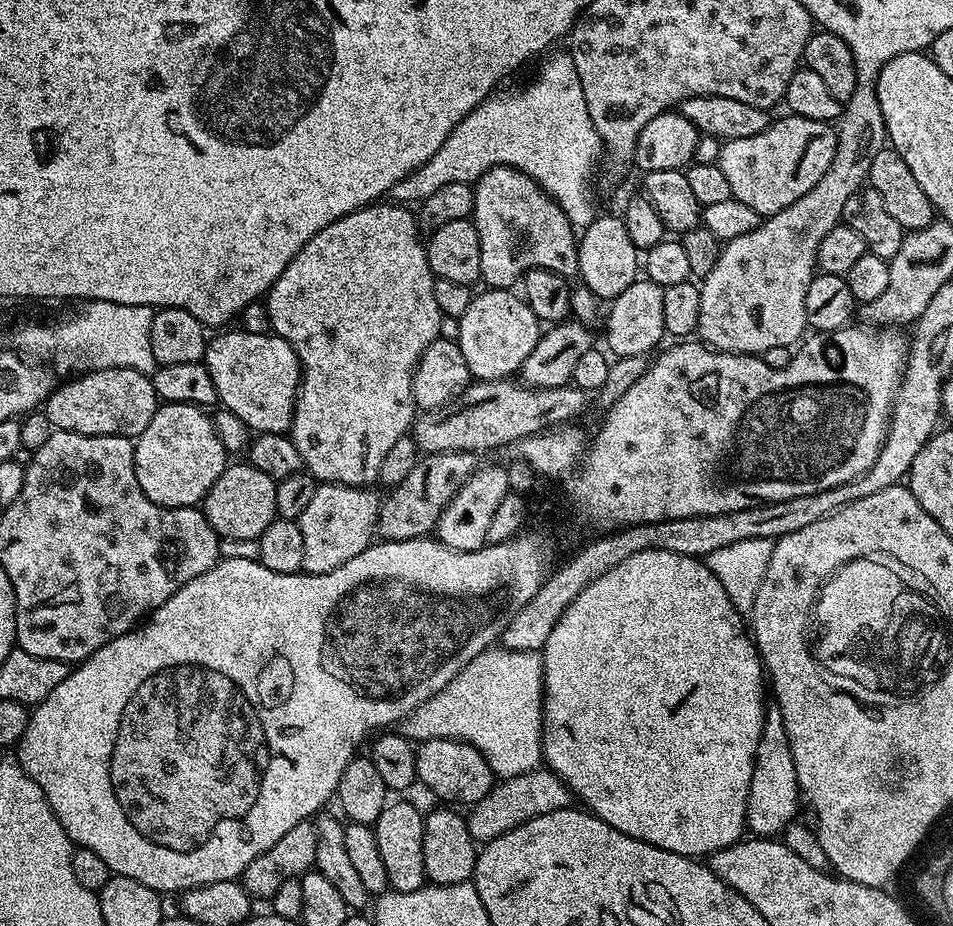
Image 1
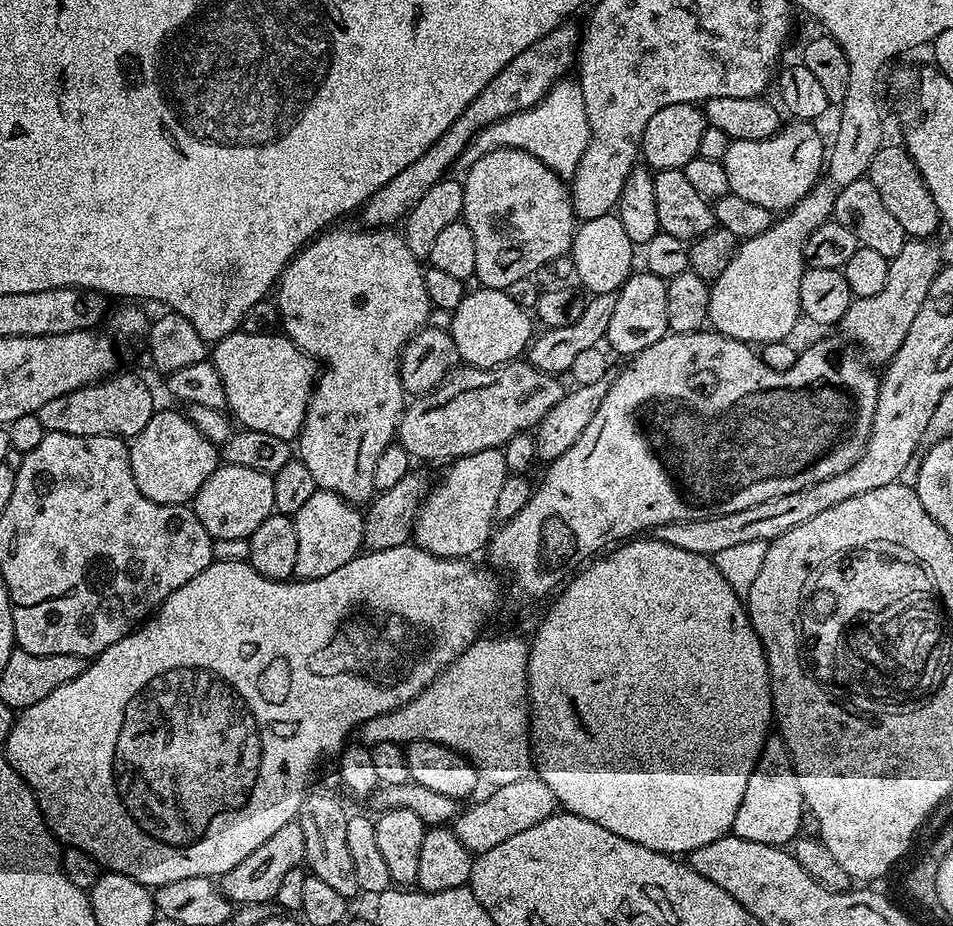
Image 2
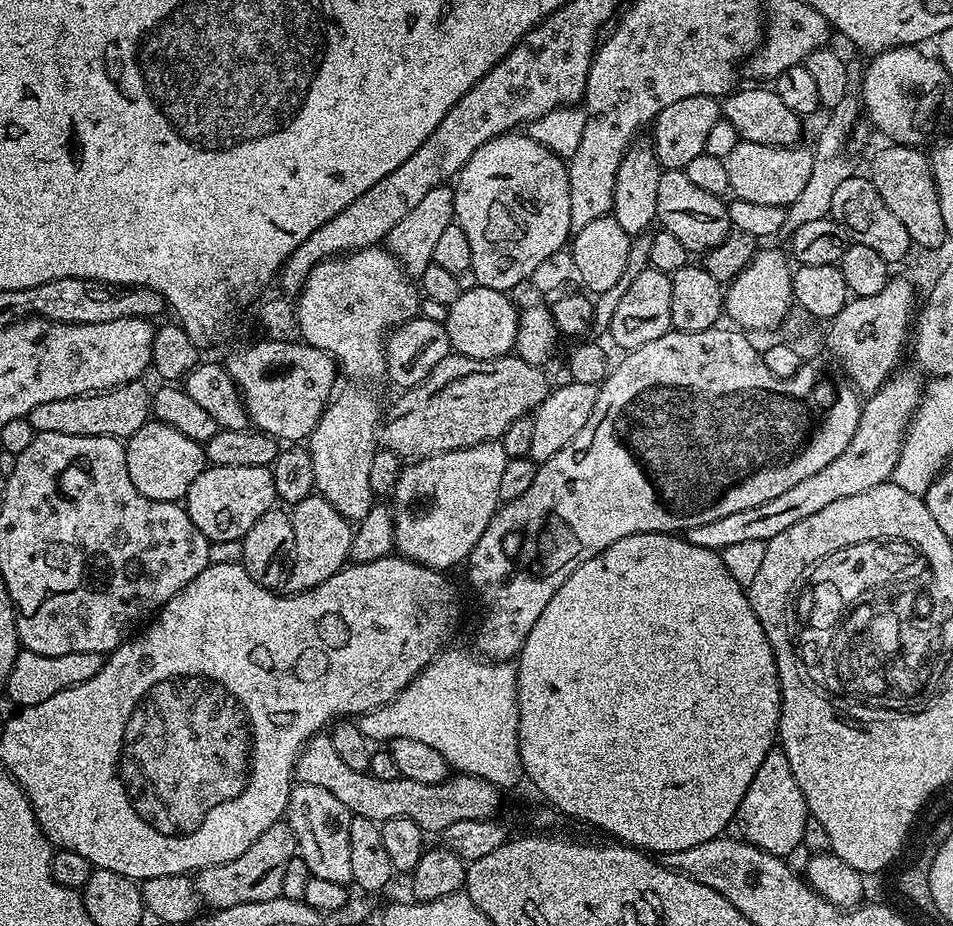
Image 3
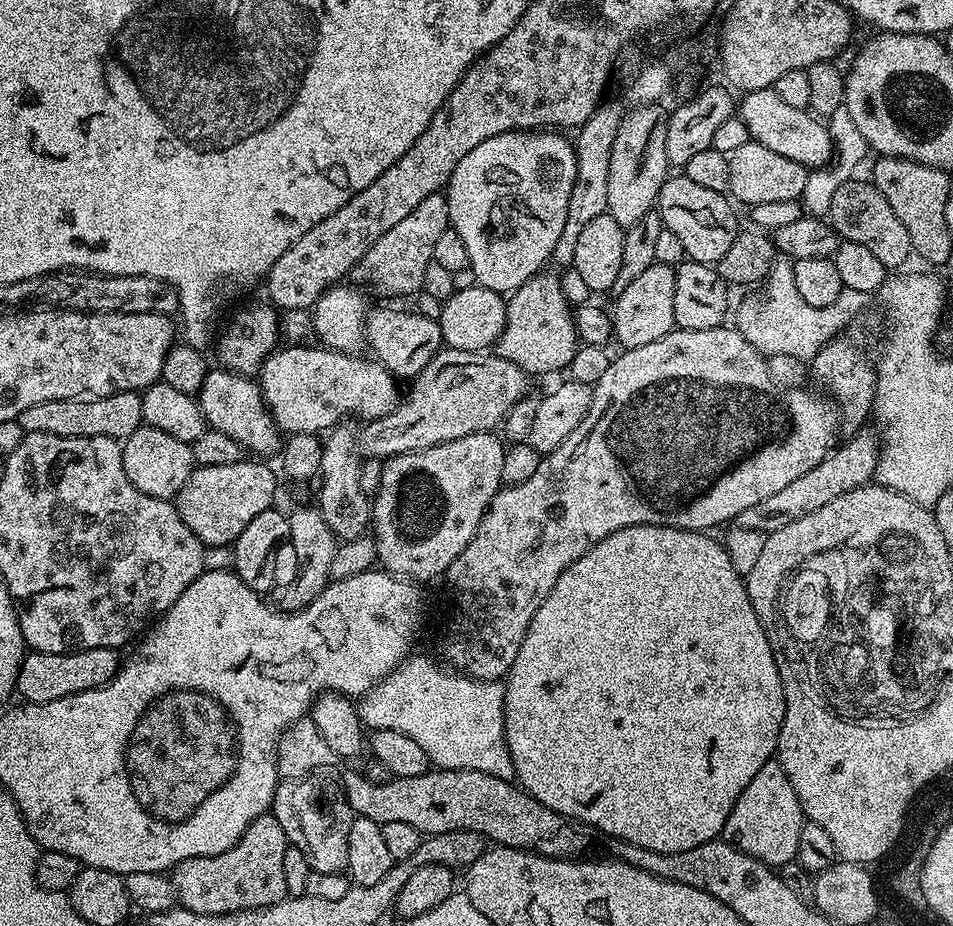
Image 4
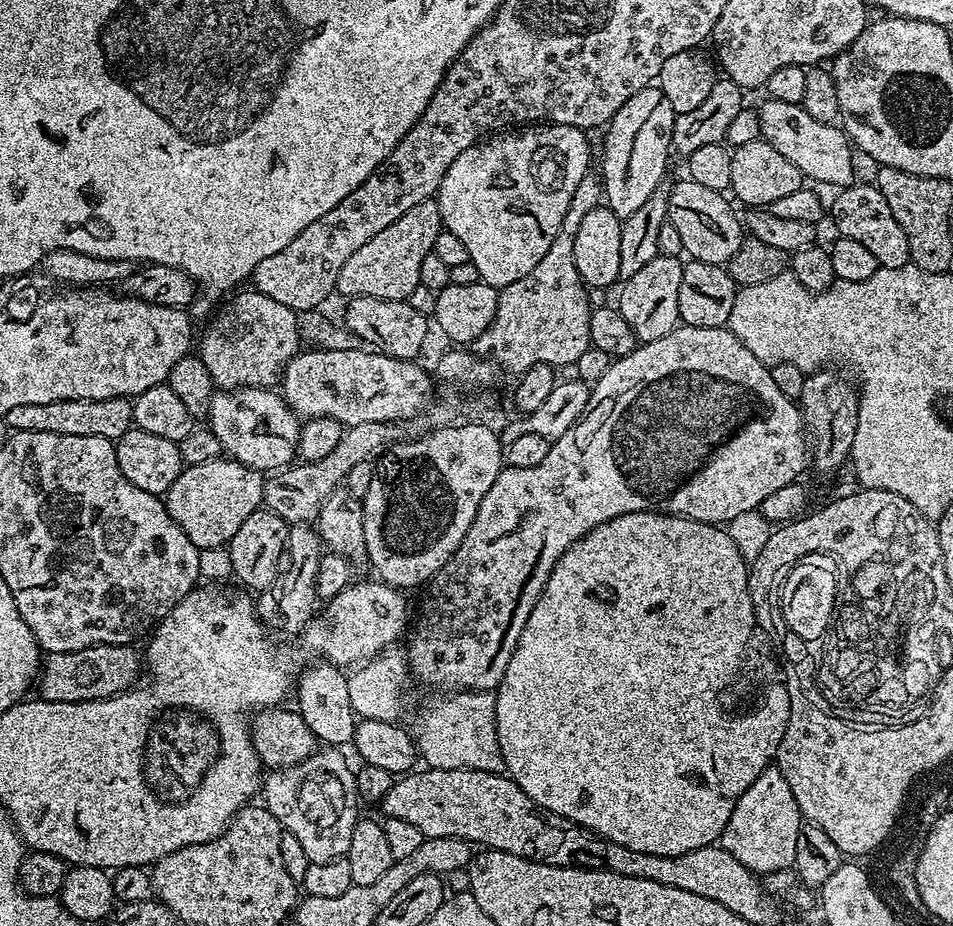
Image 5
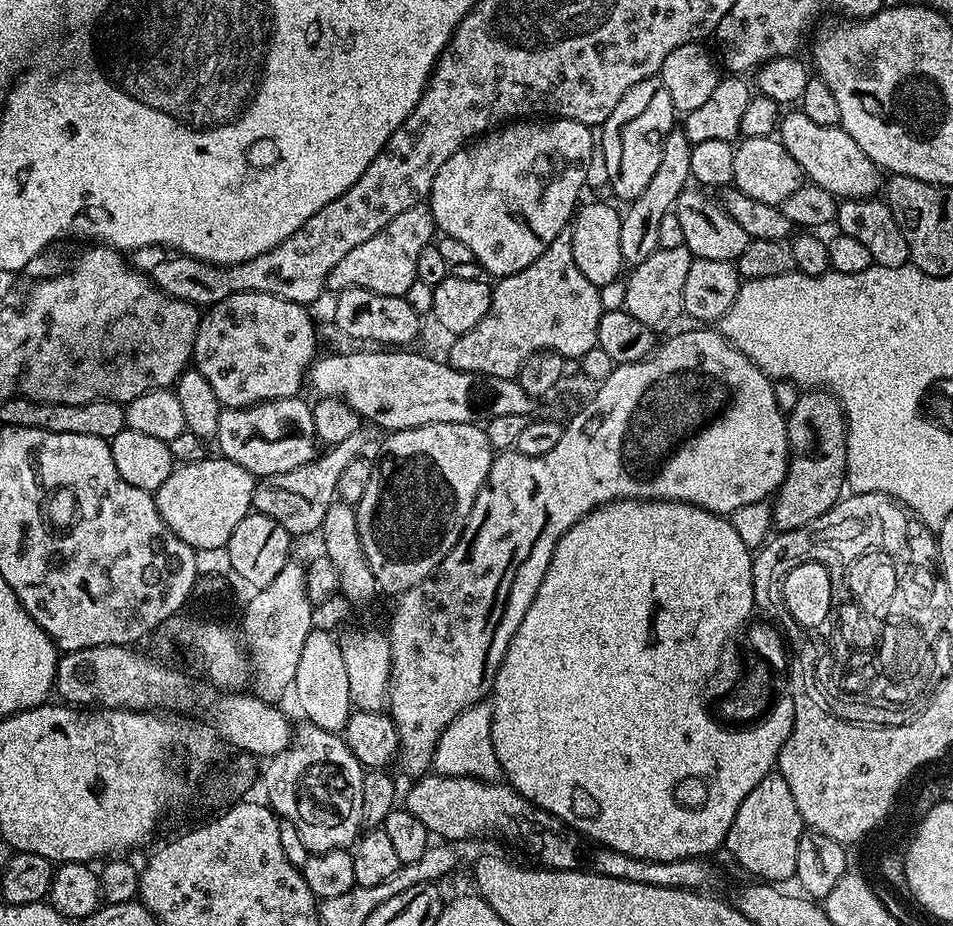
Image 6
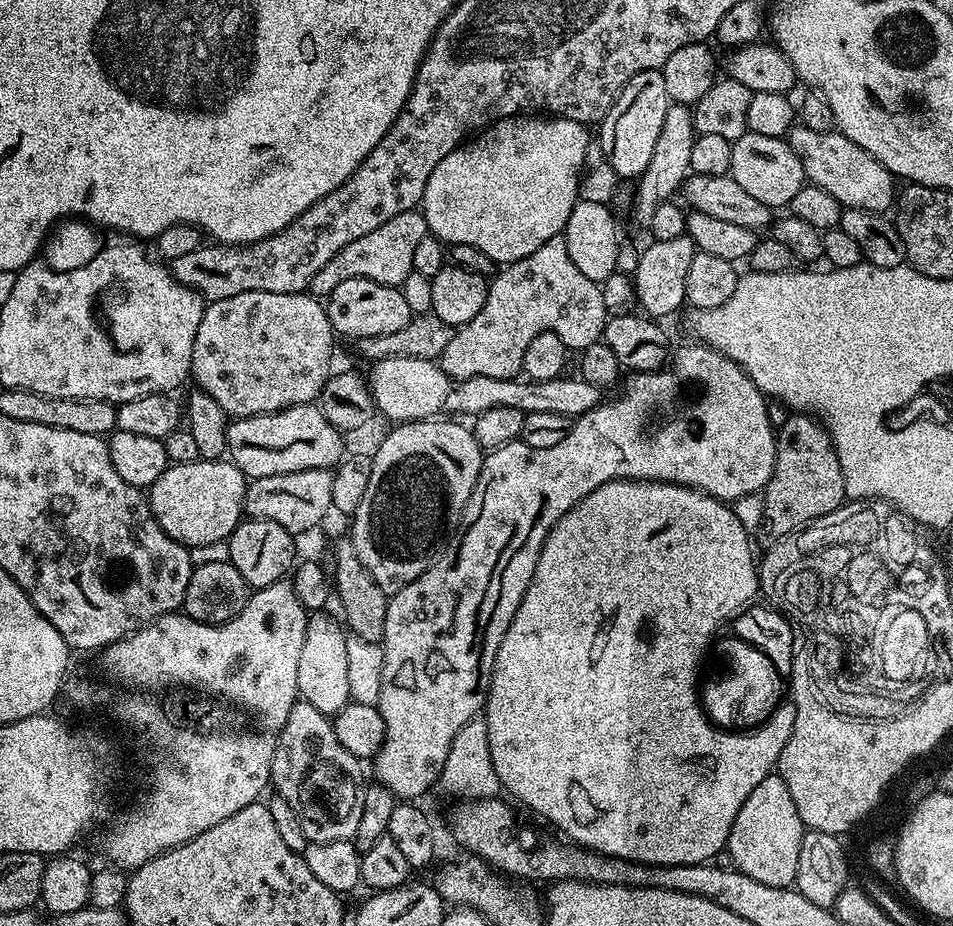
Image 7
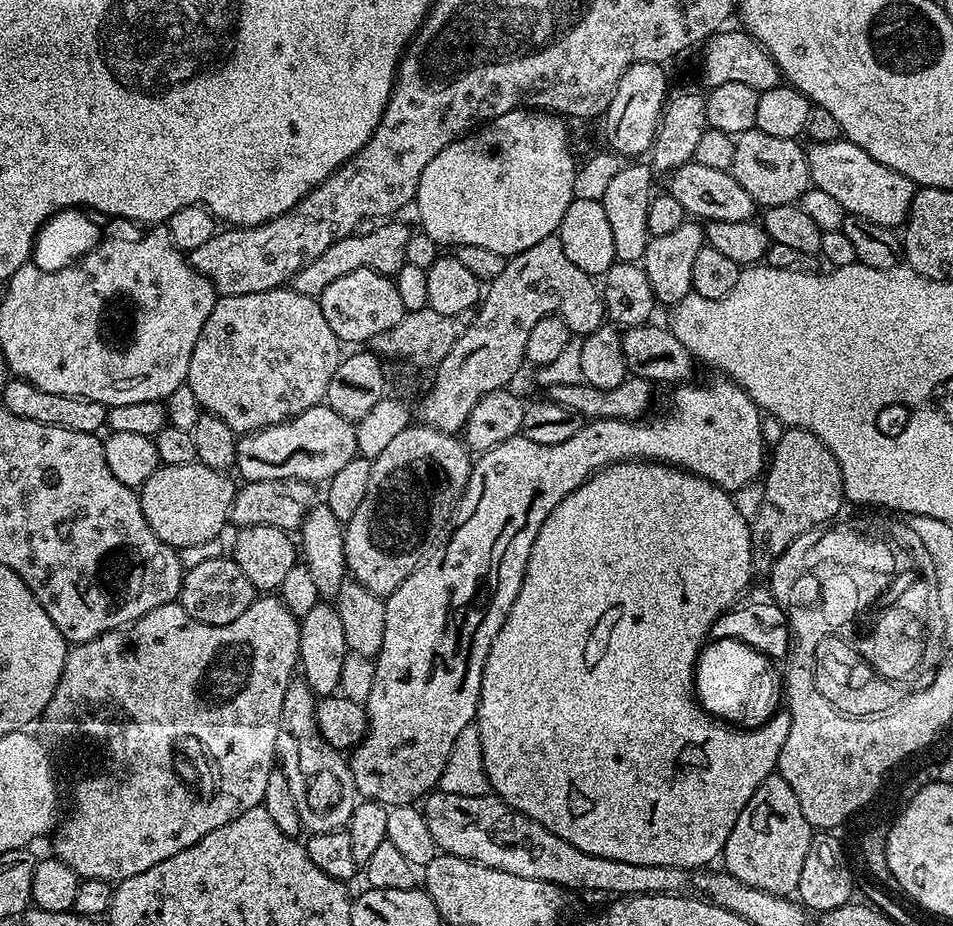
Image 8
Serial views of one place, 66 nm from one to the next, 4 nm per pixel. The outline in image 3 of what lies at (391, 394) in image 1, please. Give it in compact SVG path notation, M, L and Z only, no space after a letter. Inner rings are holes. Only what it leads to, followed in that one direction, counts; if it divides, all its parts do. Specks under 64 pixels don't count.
M377 246L341 254L314 266L314 270L310 270L306 278L304 289L298 293L294 311L303 343L329 352L336 361L339 371L343 375L345 372L354 383L372 384L375 380L383 381L388 371L386 337L389 331L407 320L416 319L421 299L421 291L414 283L413 277L404 271L404 265L388 251L387 247ZM342 388L328 401L328 407L320 415L320 420L306 441L306 447L314 462L315 491L322 498L326 498L326 502L330 502L330 506L334 506L334 510L338 510L342 518L349 522L359 522L366 518L366 514L370 514L374 503L370 490L370 466L374 463L374 454L378 447L382 408L380 412L380 400L368 388Z

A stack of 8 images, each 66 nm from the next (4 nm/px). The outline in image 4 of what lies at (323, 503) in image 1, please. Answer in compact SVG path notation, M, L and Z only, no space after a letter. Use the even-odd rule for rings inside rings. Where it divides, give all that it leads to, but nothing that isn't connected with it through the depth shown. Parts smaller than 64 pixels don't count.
M319 507L296 508L288 516L288 540L290 548L296 551L296 560L300 563L300 569L296 572L296 577L289 584L281 583L279 587L271 593L270 600L279 611L296 612L304 608L323 588L328 587L330 583L330 562L334 559L334 554L338 547L336 535L326 526L326 518L322 518Z

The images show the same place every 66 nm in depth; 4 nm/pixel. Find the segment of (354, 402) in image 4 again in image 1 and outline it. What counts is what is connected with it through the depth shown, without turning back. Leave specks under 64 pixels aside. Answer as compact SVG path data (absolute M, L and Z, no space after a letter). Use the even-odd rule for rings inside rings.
M235 330L236 332L224 332L221 336L216 336L207 341L204 349L203 364L210 370L210 378L212 379L212 385L216 391L216 399L226 409L230 410L234 414L238 414L238 418L242 418L242 422L246 422L246 426L253 433L259 434L262 432L282 432L287 433L292 426L292 415L296 409L296 394L300 391L300 359L298 354L290 346L288 340L284 340L280 336L275 334L269 334L268 332L259 332L258 334L250 334L243 330Z

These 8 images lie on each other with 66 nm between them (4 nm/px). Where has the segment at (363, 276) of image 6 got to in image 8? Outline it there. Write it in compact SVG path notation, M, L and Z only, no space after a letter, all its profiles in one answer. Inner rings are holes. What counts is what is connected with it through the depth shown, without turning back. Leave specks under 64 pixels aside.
M396 222L377 223L370 233L358 232L326 246L326 250L322 250L322 254L318 254L318 258L314 258L314 262L310 262L305 268L296 271L290 281L290 287L298 294L319 298L322 290L326 290L326 286L330 286L330 282L343 278L353 270L369 268L384 276L395 277L406 263L406 242L410 242L413 229L407 228L404 224L392 223Z

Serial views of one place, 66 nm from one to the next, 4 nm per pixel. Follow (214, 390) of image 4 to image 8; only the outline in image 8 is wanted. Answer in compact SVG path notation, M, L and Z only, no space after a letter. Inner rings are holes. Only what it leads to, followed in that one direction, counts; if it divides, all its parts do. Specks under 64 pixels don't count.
M321 402L283 424L266 426L257 432L243 433L236 441L237 473L250 480L331 480L350 458L357 455L356 425L342 418L327 404Z

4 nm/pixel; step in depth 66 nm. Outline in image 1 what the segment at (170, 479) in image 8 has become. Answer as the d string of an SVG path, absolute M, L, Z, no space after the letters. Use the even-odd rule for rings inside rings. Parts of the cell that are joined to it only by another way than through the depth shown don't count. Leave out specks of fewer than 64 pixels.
M229 463L223 474L218 478L218 482L214 482L214 486L204 497L202 511L217 536L259 540L261 534L266 530L266 526L270 526L270 522L278 519L276 514L276 481L270 478L270 474L262 474L262 470L258 470L250 463Z

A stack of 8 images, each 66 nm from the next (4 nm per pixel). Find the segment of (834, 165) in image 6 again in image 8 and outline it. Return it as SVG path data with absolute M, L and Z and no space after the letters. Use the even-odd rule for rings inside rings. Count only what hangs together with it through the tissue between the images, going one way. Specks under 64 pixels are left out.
M847 138L827 140L821 144L813 143L811 147L807 149L808 175L811 183L815 187L826 190L826 194L831 194L833 198L838 198L845 213L861 216L870 222L878 222L878 226L886 226L893 230L899 229L903 225L908 218L908 211L917 189L917 185L913 184L910 178L906 178L898 170L890 170L886 166L882 166L877 160L870 158L870 154L866 154L866 150L862 150L862 146L858 146Z

